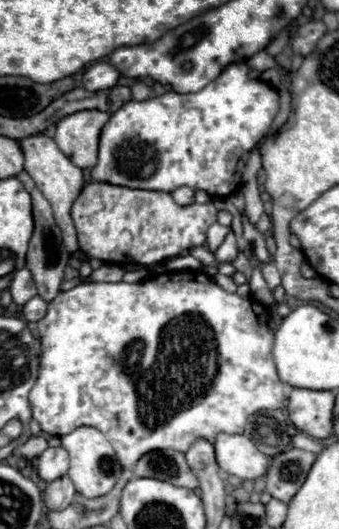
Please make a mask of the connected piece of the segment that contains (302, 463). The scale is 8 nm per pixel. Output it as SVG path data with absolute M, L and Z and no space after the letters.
M297 448L281 452L277 458L273 458L269 474L265 476L267 492L281 502L289 502L305 482L313 458L315 458L313 452Z

